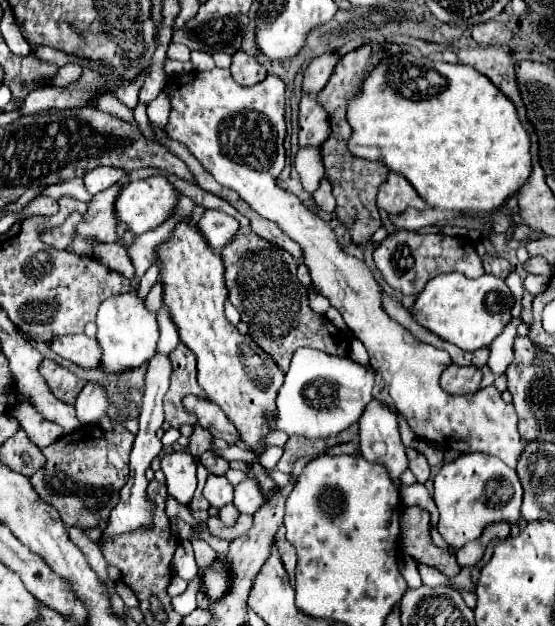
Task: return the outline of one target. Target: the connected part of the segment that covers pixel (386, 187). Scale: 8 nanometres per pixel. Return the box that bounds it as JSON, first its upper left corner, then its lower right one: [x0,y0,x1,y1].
[376,172,426,216]

